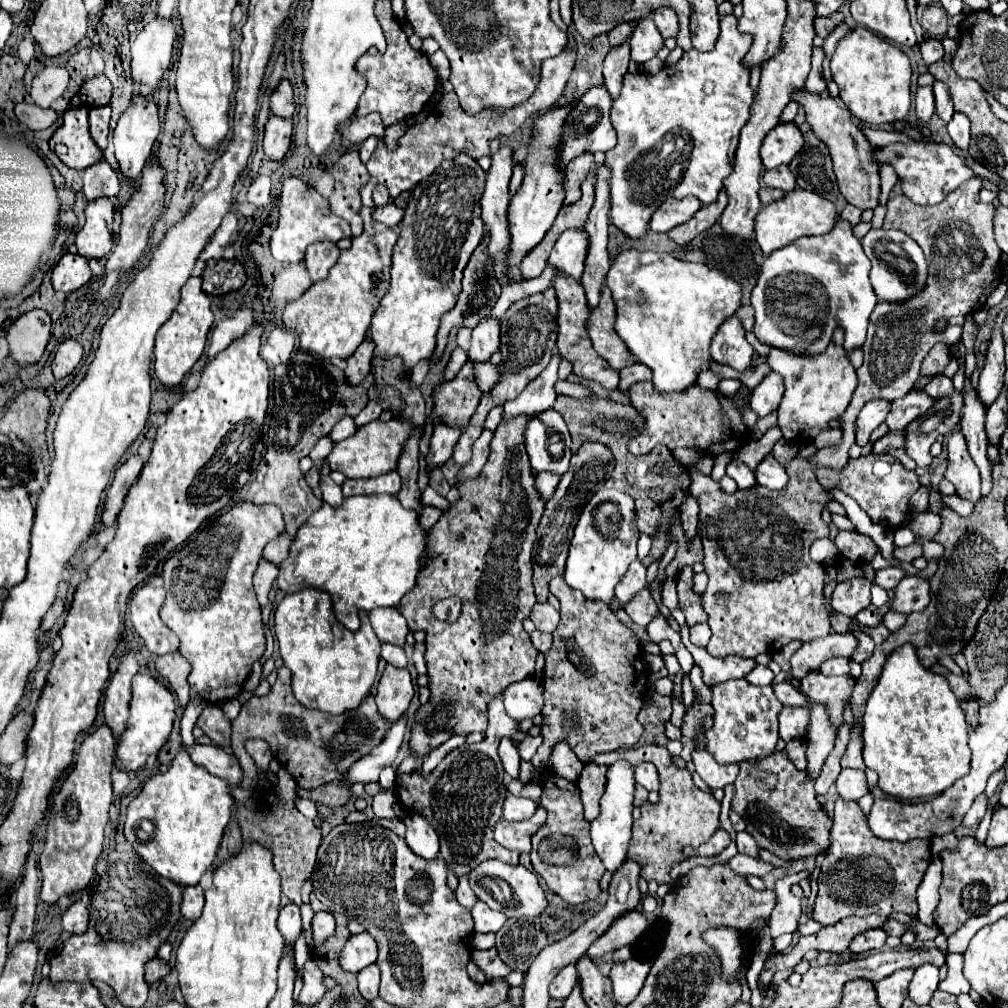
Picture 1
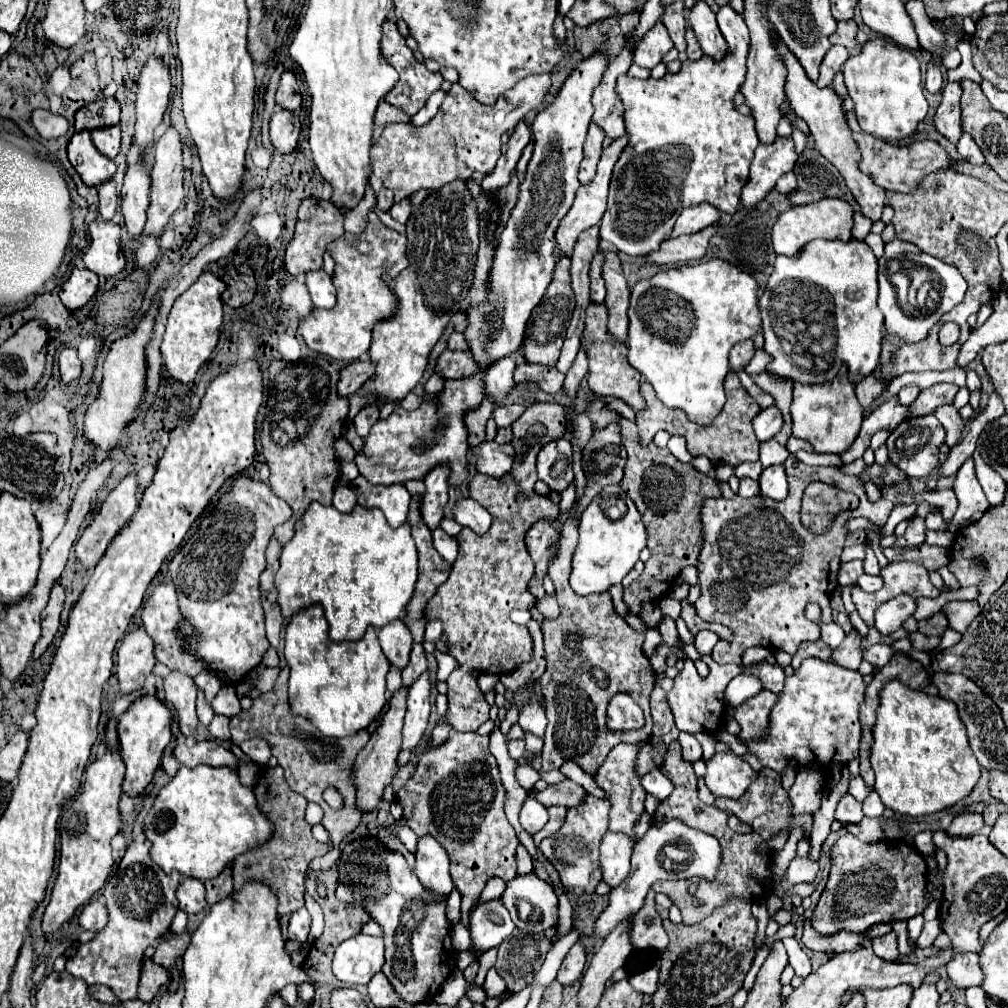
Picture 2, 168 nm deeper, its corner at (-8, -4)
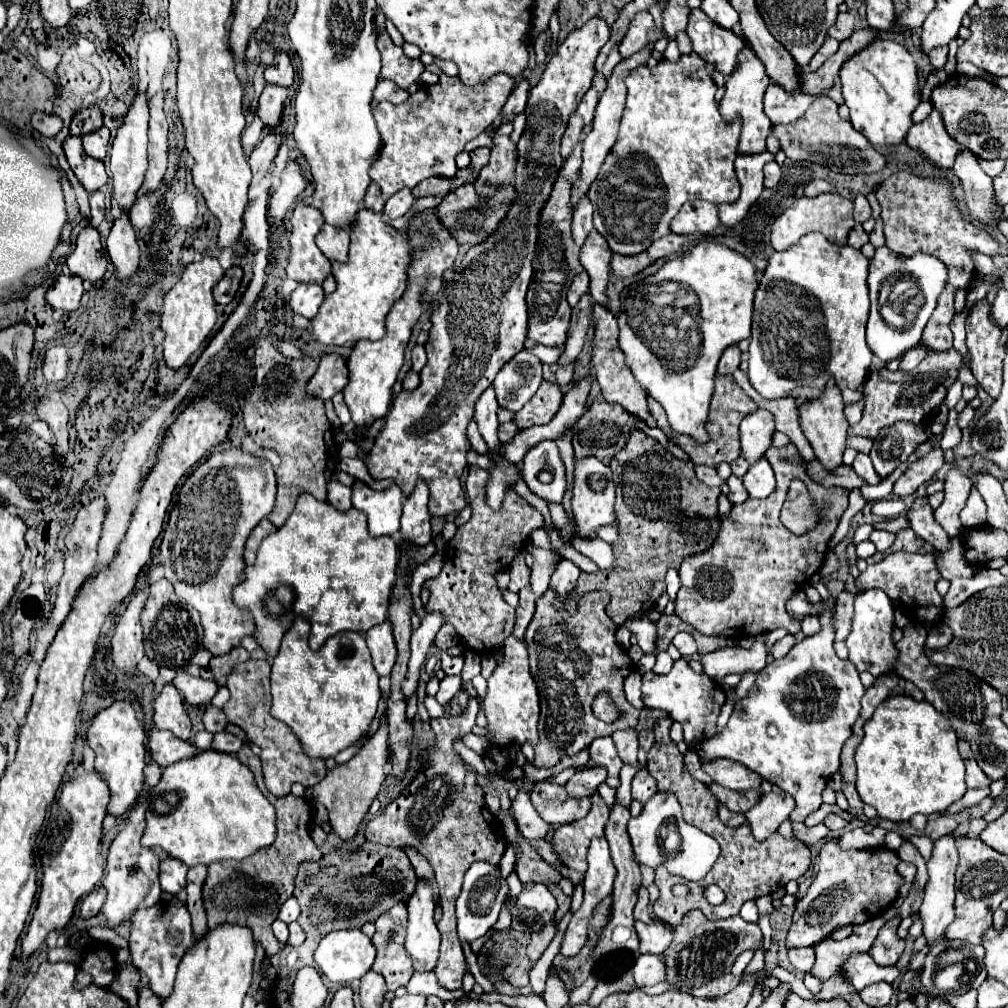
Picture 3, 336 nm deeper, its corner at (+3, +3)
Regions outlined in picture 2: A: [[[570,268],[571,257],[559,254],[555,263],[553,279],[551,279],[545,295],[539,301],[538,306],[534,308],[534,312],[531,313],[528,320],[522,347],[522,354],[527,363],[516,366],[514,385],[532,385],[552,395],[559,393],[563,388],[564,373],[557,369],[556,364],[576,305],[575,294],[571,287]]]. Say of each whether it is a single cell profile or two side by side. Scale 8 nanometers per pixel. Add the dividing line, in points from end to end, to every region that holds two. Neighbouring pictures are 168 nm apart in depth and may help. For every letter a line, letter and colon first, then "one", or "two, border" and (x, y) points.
A: two, border (527, 363), (542, 363), (545, 366), (555, 367)

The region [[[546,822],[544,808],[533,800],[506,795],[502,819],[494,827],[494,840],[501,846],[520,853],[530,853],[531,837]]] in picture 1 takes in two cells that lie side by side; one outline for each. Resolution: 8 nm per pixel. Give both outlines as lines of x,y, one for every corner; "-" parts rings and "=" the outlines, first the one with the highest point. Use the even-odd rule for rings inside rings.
507,794
502,807
502,819
508,820
508,822
527,820
537,810
537,804
533,800
=
538,807
533,816
527,820
508,822
508,820
500,819
494,827
494,840
509,850
530,853
531,837
544,822
546,822
546,812
541,807

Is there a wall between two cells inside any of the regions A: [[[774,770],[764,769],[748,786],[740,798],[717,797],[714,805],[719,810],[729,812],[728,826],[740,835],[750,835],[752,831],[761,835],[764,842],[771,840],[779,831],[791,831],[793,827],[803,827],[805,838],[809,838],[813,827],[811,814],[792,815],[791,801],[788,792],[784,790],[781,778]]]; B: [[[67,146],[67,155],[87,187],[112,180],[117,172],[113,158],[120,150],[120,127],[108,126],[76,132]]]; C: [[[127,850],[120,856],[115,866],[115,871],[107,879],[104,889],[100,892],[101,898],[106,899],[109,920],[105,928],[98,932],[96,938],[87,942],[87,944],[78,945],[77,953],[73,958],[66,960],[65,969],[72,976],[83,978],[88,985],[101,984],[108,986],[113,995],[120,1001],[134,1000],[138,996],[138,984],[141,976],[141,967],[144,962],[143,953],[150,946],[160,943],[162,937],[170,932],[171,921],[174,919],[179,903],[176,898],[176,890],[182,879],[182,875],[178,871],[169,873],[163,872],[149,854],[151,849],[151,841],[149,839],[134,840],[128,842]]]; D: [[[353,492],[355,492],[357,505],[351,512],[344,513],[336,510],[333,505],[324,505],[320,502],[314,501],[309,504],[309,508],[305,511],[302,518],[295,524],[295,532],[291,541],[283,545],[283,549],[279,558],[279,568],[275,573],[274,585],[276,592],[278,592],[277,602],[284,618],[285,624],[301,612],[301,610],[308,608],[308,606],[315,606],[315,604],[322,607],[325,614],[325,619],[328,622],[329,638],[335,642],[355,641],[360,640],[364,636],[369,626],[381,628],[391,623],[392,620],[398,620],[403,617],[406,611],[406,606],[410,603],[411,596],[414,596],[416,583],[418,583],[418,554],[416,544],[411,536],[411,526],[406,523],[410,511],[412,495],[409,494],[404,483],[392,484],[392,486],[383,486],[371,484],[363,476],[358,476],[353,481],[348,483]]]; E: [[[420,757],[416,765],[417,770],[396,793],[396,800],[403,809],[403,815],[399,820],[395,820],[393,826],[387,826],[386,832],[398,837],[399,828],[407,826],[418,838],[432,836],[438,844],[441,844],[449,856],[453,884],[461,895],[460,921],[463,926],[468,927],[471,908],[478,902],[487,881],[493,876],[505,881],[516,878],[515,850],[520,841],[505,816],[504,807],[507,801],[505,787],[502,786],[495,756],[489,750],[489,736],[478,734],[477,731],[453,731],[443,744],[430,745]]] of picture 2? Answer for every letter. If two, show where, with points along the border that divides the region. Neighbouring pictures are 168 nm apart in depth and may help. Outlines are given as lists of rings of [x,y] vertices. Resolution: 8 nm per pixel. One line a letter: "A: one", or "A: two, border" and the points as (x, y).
A: two, border (730, 815), (734, 814), (752, 830)
B: two, border (90, 131), (89, 136), (92, 143), (112, 160)
C: one
D: two, border (357, 504), (370, 508), (376, 507), (391, 527), (405, 523)
E: one

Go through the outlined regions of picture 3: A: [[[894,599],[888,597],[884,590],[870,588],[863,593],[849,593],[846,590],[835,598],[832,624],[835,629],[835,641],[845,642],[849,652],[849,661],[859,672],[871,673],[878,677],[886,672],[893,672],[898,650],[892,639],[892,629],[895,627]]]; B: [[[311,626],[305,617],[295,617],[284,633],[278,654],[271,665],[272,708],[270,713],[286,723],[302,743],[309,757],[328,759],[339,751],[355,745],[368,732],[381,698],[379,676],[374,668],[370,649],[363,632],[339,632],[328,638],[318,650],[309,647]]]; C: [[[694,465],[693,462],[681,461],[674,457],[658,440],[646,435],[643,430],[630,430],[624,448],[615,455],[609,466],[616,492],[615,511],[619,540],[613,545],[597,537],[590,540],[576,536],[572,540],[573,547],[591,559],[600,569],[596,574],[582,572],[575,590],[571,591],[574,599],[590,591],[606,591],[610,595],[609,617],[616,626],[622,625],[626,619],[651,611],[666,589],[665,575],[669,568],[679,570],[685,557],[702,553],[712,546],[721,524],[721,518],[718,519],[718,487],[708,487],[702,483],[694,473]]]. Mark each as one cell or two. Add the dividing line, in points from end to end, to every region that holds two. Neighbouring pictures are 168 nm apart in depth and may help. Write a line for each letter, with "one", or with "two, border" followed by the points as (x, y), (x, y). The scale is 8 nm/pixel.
A: two, border (855, 596), (853, 617), (845, 642)
B: one
C: two, border (612, 545), (612, 554), (616, 564), (610, 571), (600, 570)

